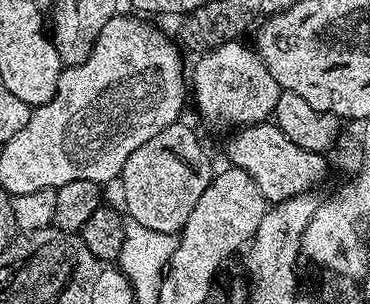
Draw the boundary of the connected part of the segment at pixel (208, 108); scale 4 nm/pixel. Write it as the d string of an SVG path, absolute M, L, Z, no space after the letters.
M237 39L222 43L222 47L197 56L196 66L190 69L190 97L196 100L196 109L212 125L243 127L267 122L278 107L279 83L270 75L266 63L251 44L243 45Z

